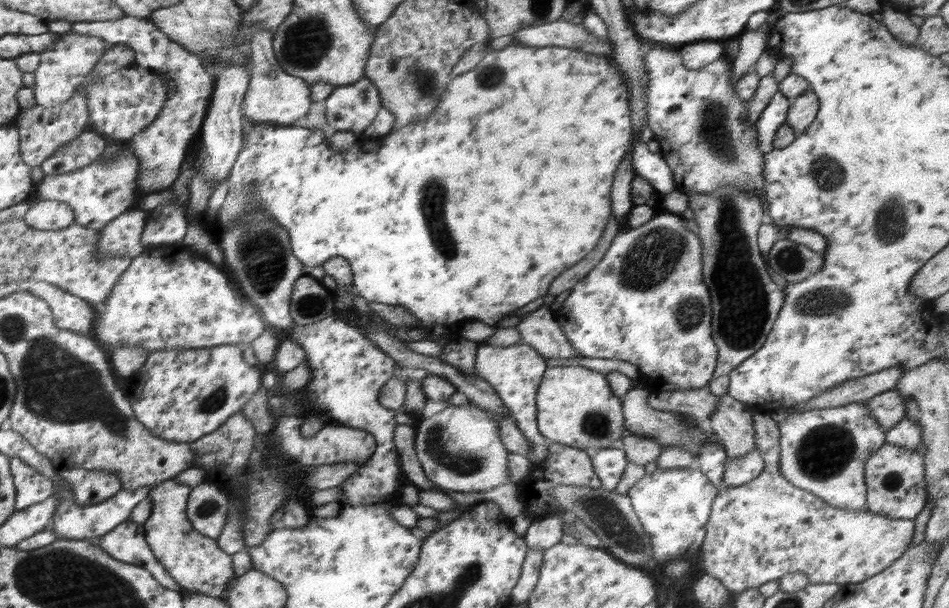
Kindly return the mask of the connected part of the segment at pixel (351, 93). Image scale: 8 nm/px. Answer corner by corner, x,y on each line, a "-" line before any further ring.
369,78
336,88
324,99
327,123
336,131
362,134
383,107
379,90

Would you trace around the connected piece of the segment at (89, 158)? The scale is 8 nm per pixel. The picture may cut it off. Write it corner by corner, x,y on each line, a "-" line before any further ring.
86,131
66,146
54,151
41,165
45,175
68,174
92,164
106,149
108,140
100,133

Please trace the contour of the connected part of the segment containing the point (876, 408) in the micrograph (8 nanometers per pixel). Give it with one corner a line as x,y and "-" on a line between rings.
896,389
877,394
865,401
864,404
870,409
884,432
906,416
907,410
902,395

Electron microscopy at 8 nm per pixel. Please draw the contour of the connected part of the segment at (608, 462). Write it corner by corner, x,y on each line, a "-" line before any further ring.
615,445
591,453
592,466
596,477
600,479
602,490
614,492
625,466
629,463
624,449
620,445

